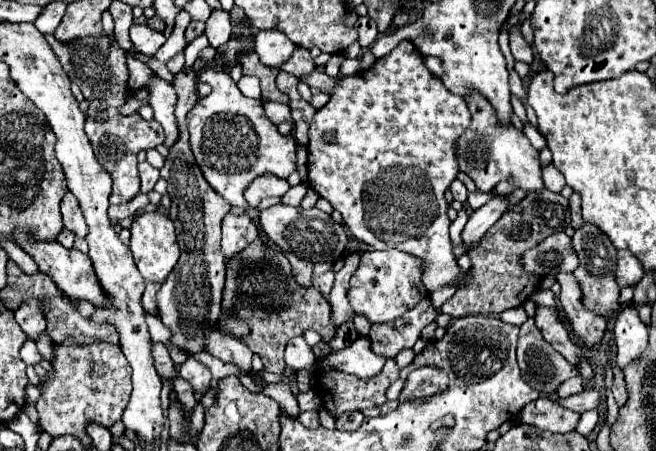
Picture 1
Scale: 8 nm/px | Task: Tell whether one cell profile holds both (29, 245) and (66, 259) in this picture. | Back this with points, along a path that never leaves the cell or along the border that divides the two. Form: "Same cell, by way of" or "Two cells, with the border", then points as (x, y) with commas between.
Same cell, by way of (47, 258)

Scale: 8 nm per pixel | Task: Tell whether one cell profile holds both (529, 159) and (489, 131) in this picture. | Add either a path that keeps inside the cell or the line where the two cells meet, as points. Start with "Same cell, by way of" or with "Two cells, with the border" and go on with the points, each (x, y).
Same cell, by way of (509, 149)

